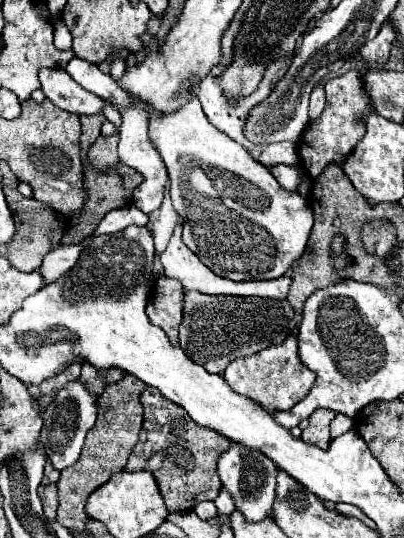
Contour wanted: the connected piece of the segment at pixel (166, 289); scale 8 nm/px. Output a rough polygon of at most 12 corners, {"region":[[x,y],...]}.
{"region":[[169,277],[155,281],[147,317],[177,345],[183,287]]}

